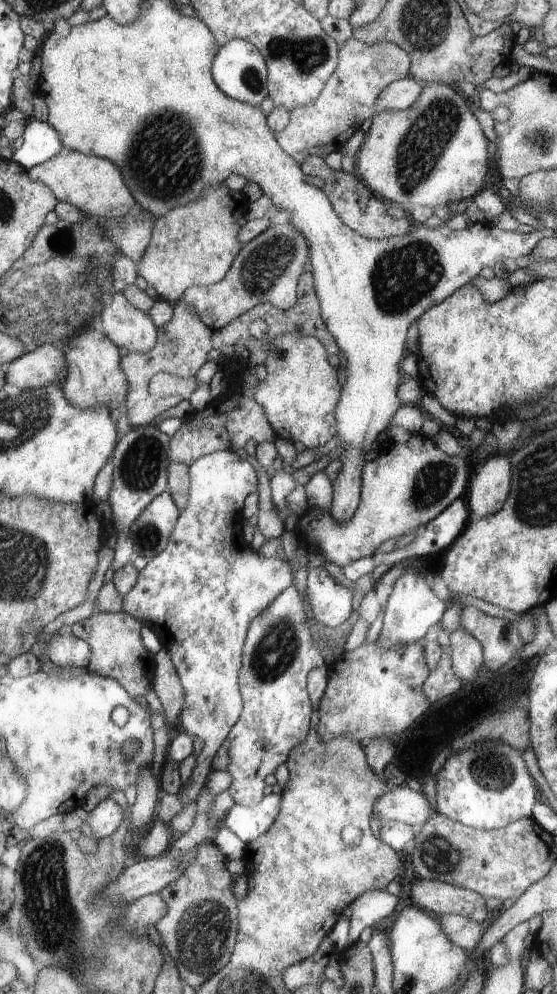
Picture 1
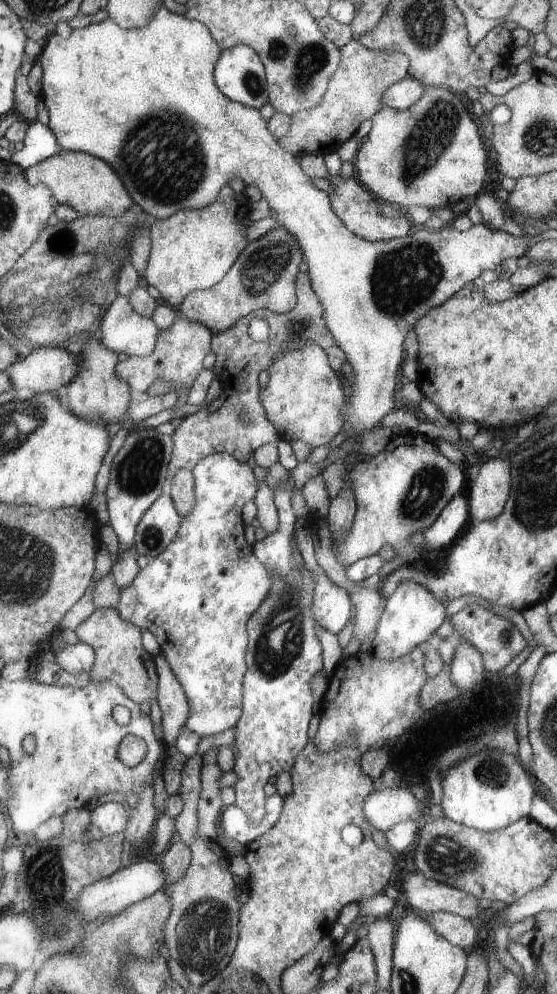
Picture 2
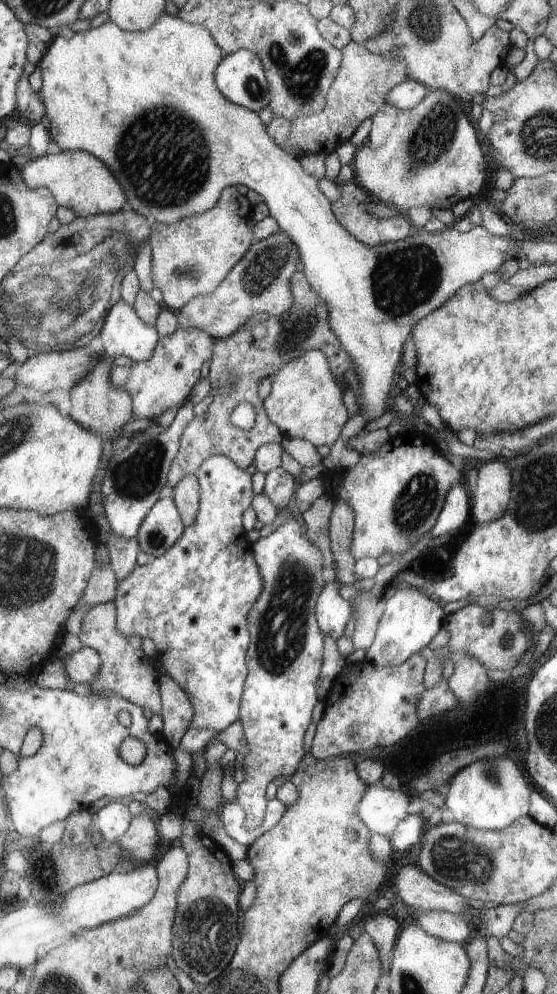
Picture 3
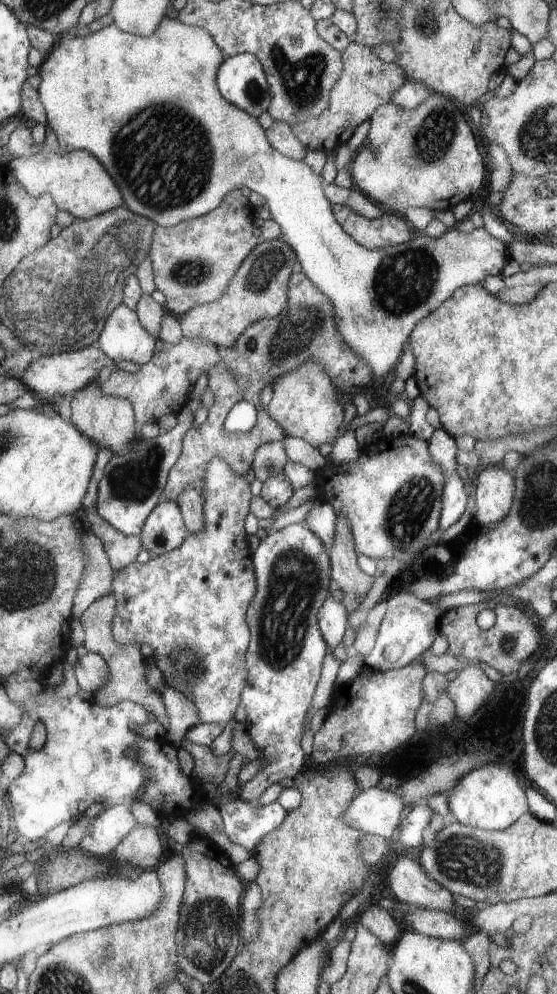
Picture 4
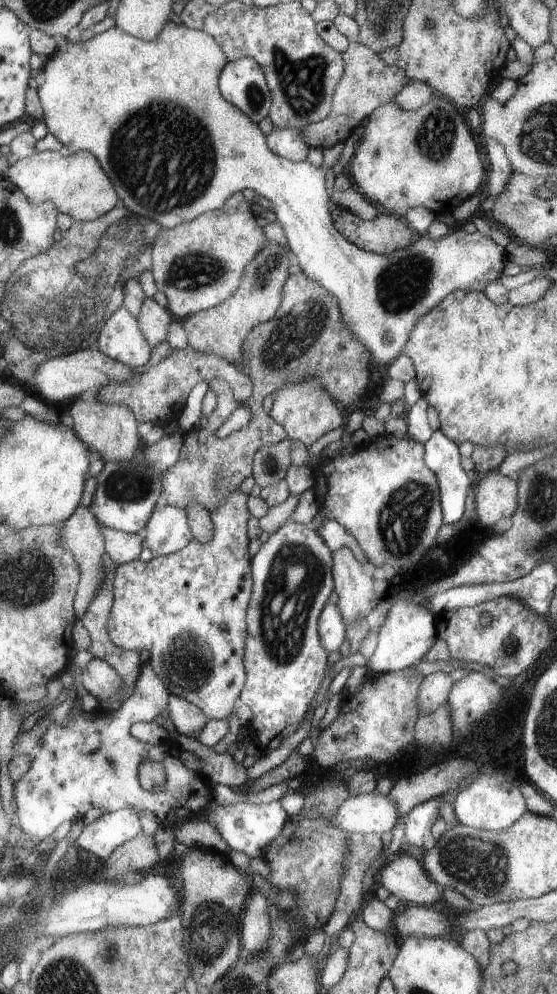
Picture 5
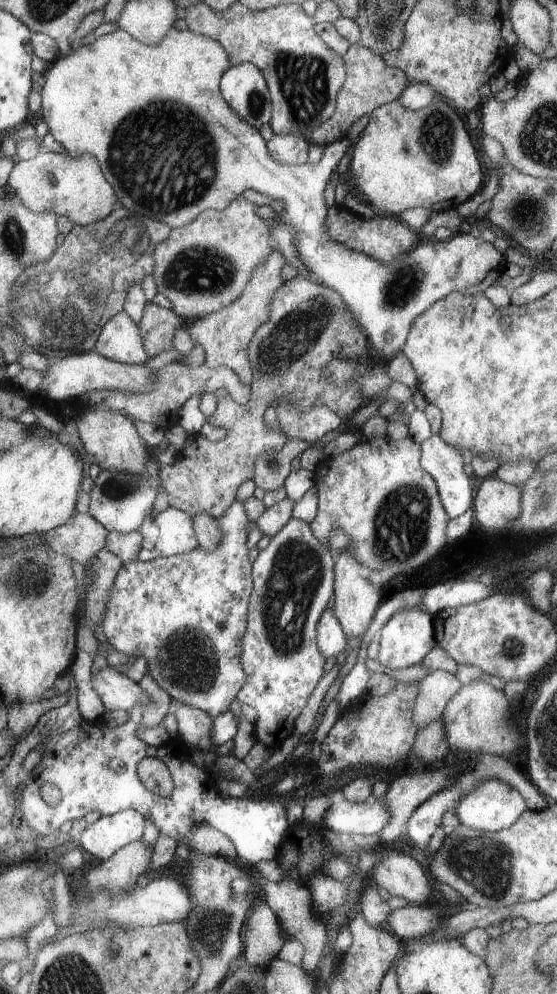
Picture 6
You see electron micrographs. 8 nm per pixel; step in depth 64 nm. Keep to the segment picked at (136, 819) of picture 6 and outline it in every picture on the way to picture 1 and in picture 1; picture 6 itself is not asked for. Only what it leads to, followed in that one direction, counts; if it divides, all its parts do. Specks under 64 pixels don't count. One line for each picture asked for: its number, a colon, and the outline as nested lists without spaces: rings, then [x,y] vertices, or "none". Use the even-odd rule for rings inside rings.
1: [[[105,798],[91,812],[87,812],[85,822],[91,828],[91,838],[103,840],[121,824],[121,808],[111,798]]]
2: [[[107,802],[103,806],[93,808],[91,826],[97,826],[105,836],[115,836],[125,830],[129,822],[129,808],[119,802]]]
3: [[[109,802],[105,808],[101,808],[99,812],[95,812],[91,816],[93,820],[93,828],[101,834],[101,842],[109,842],[109,844],[117,844],[119,838],[125,836],[125,832],[131,826],[133,816],[129,814],[127,802]]]
4: [[[127,806],[105,808],[105,812],[89,822],[85,836],[77,848],[83,852],[91,852],[97,858],[109,860],[119,842],[123,842],[123,838],[127,838],[127,834],[131,834],[135,826],[137,820]]]
5: [[[121,808],[113,814],[103,814],[95,822],[83,828],[75,846],[93,854],[99,860],[107,860],[119,846],[133,840],[143,832],[141,820],[135,808]]]

